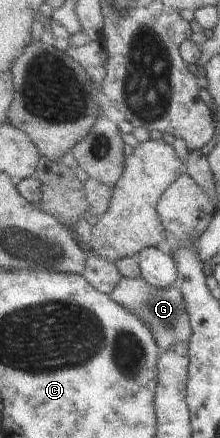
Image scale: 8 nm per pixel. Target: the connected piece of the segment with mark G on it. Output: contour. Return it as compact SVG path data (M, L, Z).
M142 276L139 278L123 277L110 297L142 318L151 327L162 355L170 352L174 344L190 341L193 329L191 317L187 310L187 302L182 290L175 285L157 288L150 285Z

